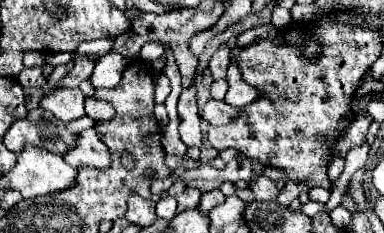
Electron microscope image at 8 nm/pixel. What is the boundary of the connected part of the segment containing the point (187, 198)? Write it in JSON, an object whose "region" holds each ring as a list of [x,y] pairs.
{"region":[[[187,187],[187,189],[177,197],[177,201],[179,201],[179,207],[177,207],[179,213],[185,211],[185,209],[191,209],[191,207],[197,207],[199,201],[201,201],[201,191],[199,191],[199,189],[193,189],[193,187]]]}

